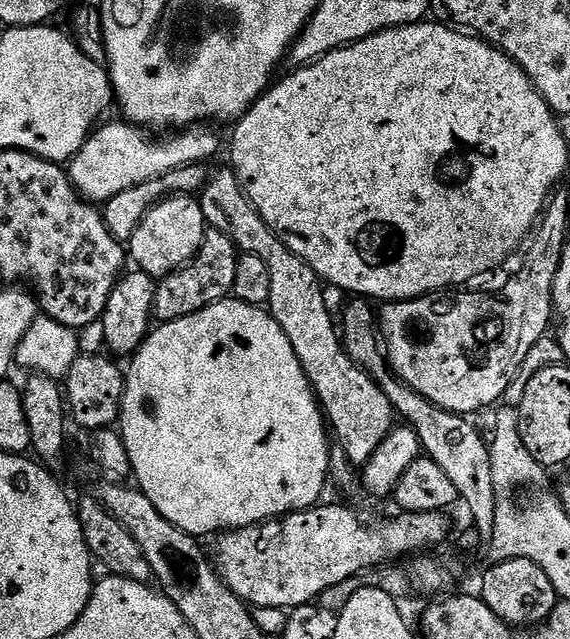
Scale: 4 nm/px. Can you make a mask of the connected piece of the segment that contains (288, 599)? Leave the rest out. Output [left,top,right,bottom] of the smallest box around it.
[213,503,452,611]

